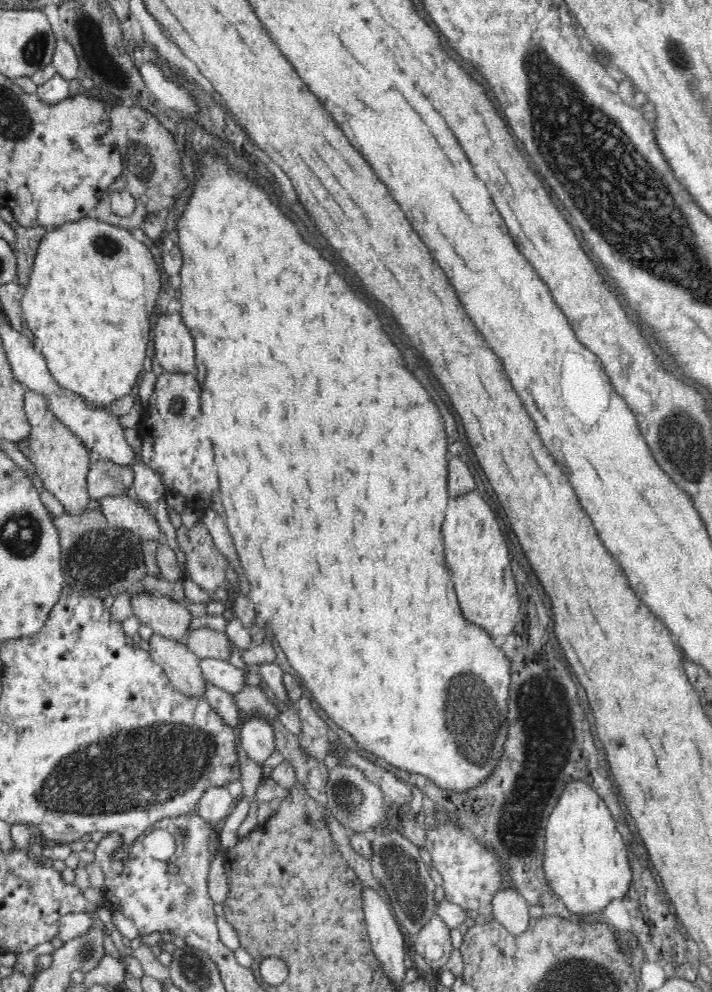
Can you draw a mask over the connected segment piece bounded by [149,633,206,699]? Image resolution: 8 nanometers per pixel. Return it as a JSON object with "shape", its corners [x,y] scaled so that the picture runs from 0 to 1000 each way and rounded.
{"shape":[[[213,638],[209,644],[212,663],[233,678],[244,695],[261,703],[288,704],[288,683],[279,663],[258,649]]]}

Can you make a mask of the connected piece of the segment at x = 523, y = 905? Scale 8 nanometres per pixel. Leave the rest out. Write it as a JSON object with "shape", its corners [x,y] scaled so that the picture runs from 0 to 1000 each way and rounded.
{"shape":[[[705,895],[691,907],[688,926],[728,944],[743,935],[747,927],[742,919],[743,913],[744,910],[739,909],[730,898]]]}

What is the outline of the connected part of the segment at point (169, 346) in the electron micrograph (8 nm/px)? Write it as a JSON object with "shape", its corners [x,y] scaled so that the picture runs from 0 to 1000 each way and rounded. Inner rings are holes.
{"shape":[[[233,317],[216,329],[216,364],[239,376],[275,377],[272,343],[254,317]]]}

